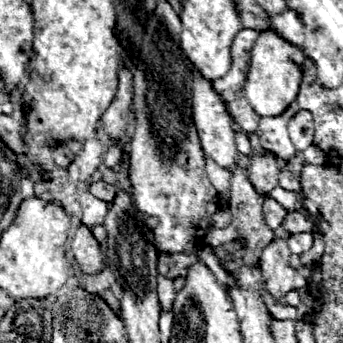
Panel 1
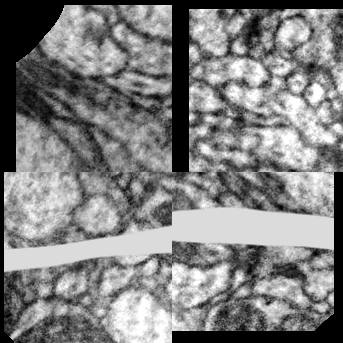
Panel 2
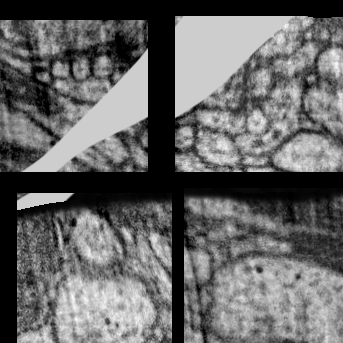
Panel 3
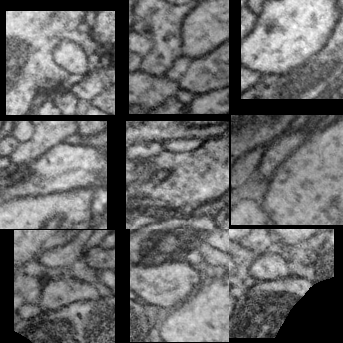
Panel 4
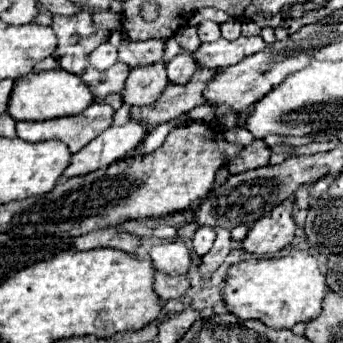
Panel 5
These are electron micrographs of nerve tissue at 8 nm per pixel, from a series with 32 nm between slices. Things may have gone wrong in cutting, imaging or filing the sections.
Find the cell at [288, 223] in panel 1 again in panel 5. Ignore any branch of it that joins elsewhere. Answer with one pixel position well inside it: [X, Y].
[188, 37]

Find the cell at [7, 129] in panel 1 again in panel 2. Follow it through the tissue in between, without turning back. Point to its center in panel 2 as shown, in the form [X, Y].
[72, 286]

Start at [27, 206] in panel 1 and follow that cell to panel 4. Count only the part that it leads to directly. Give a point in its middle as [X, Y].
[211, 328]

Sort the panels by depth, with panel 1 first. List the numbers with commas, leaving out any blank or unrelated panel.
1, 5, 3, 4, 2

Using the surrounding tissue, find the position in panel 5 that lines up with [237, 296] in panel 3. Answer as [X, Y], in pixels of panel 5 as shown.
[124, 289]

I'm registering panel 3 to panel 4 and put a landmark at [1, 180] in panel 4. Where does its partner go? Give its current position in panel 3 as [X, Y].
[33, 92]

